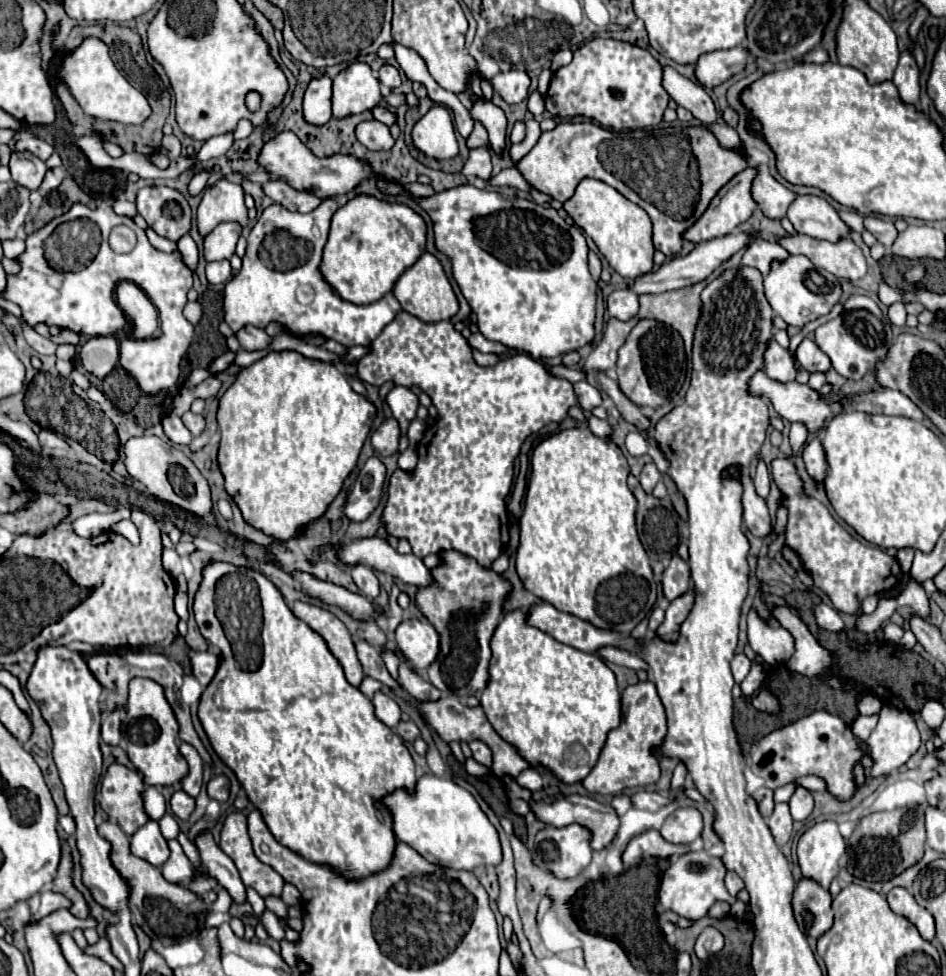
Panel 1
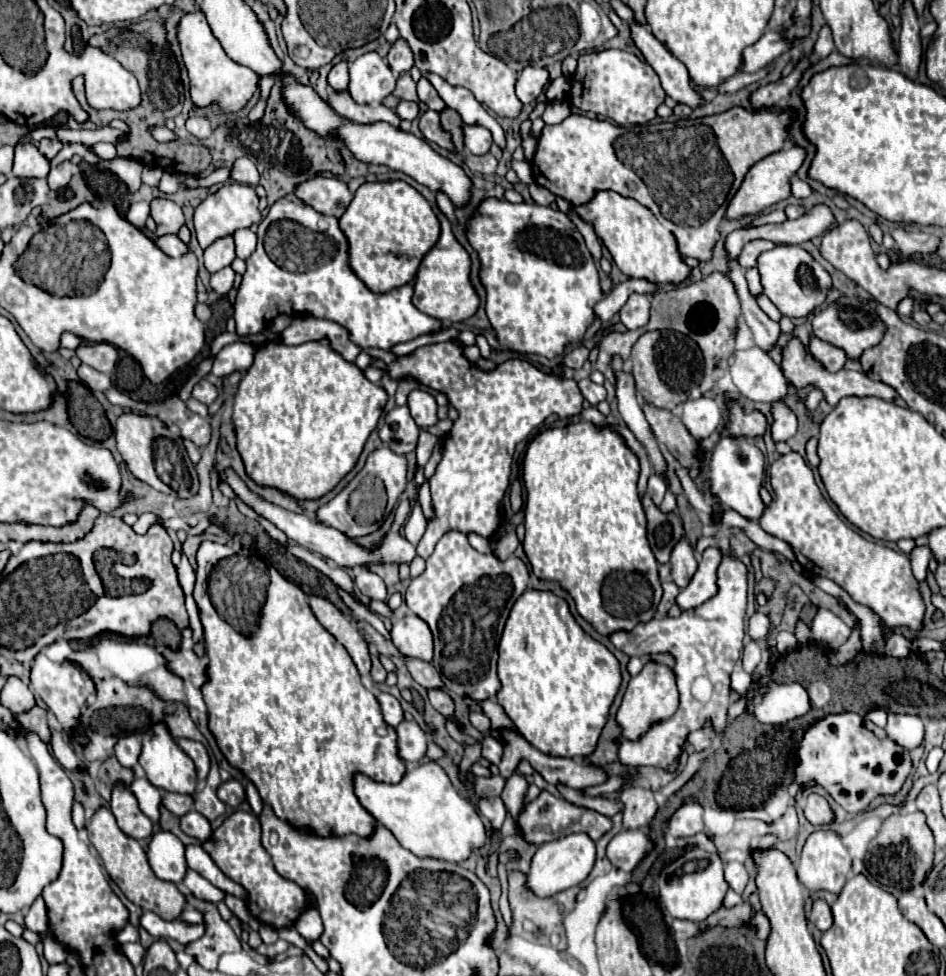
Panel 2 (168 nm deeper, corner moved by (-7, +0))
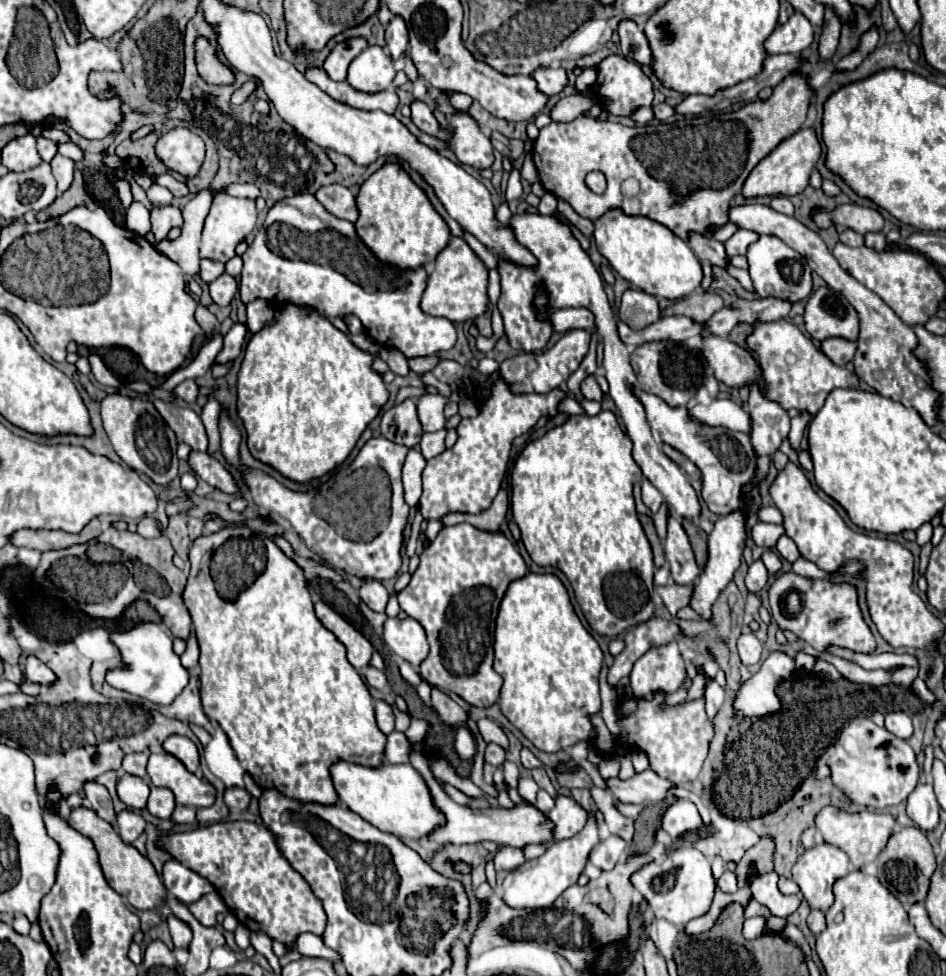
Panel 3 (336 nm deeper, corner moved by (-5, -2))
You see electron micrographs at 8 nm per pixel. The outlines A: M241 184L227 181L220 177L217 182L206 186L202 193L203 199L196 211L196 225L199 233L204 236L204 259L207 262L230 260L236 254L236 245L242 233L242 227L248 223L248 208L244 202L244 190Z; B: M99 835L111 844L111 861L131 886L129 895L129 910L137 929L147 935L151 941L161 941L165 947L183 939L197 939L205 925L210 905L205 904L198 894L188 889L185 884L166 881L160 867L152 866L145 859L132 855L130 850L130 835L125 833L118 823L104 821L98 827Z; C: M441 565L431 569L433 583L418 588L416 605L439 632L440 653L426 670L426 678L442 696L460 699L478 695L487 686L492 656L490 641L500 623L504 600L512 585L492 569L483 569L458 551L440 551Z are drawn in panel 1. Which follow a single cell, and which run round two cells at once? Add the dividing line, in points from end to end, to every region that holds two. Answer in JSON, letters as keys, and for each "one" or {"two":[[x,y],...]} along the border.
{"A":{"two":[[242,226],[235,221],[223,221],[209,234],[204,236]]},"B":"one","C":"one"}

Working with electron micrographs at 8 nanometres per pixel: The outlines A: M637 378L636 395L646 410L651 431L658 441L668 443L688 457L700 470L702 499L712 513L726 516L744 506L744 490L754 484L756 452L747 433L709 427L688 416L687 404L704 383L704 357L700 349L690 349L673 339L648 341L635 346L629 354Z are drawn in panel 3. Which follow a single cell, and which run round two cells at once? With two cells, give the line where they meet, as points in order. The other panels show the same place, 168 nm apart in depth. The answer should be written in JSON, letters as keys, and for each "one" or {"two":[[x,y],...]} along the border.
{"A":{"two":[[637,388],[656,394],[672,407],[686,406]]}}

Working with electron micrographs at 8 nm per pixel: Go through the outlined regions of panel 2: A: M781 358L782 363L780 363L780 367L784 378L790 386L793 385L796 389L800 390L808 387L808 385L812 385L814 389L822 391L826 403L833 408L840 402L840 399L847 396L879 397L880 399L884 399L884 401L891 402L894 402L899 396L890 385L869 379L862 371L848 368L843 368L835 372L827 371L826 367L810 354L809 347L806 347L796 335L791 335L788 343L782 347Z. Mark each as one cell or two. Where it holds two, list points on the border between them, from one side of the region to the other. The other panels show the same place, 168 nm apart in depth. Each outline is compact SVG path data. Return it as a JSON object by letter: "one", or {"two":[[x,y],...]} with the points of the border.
{"A":"one"}

